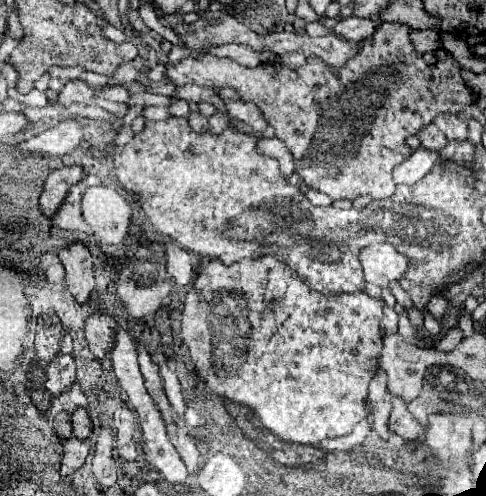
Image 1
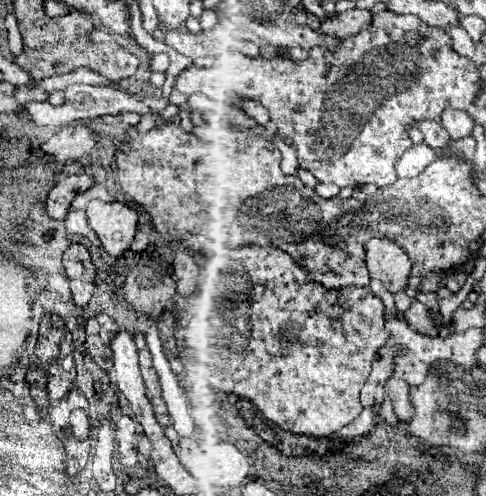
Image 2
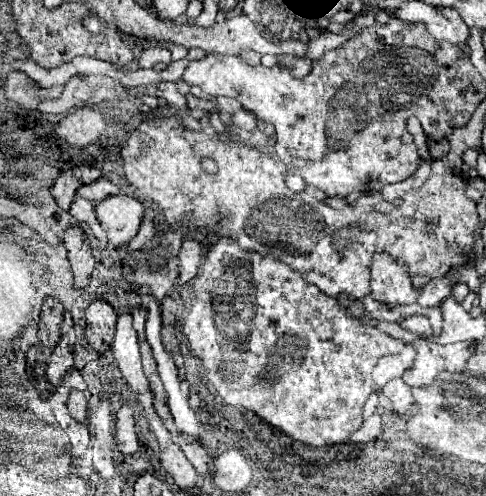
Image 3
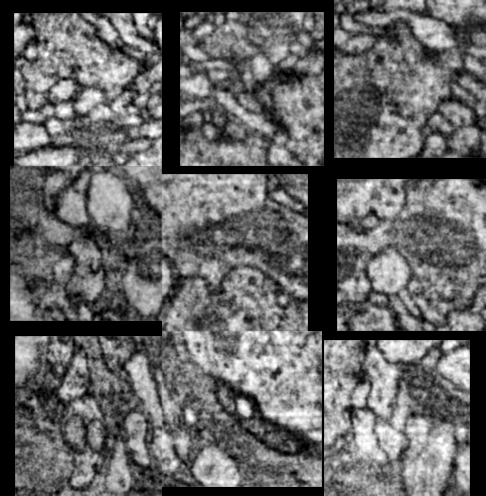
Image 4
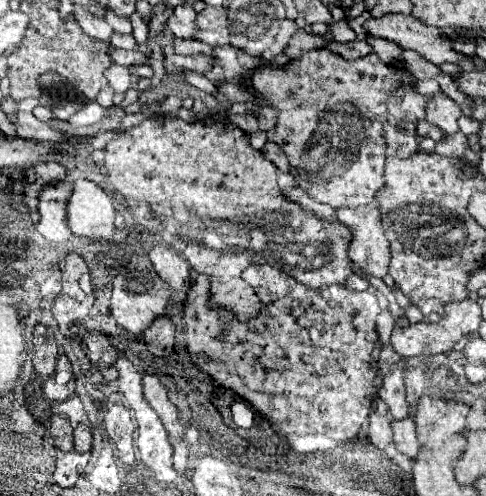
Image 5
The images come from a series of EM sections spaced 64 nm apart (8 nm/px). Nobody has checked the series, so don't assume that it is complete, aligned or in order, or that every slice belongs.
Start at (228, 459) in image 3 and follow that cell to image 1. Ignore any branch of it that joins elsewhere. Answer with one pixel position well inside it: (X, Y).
(220, 477)

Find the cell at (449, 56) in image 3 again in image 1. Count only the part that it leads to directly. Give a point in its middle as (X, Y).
(348, 127)

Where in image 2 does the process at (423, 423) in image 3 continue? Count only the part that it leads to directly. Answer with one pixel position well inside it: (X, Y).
(485, 401)

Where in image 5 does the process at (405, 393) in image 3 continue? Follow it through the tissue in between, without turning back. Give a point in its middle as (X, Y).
(404, 432)

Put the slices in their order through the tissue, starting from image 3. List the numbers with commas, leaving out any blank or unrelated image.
3, 2, 1, 4, 5

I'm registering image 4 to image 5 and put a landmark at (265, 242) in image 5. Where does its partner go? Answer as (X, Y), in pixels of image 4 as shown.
(249, 250)

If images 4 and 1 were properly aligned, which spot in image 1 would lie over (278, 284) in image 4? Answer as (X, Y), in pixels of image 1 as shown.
(294, 276)

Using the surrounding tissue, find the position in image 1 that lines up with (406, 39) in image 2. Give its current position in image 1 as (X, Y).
(406, 48)

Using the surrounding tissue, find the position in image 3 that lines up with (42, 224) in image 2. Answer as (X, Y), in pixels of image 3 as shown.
(42, 215)

